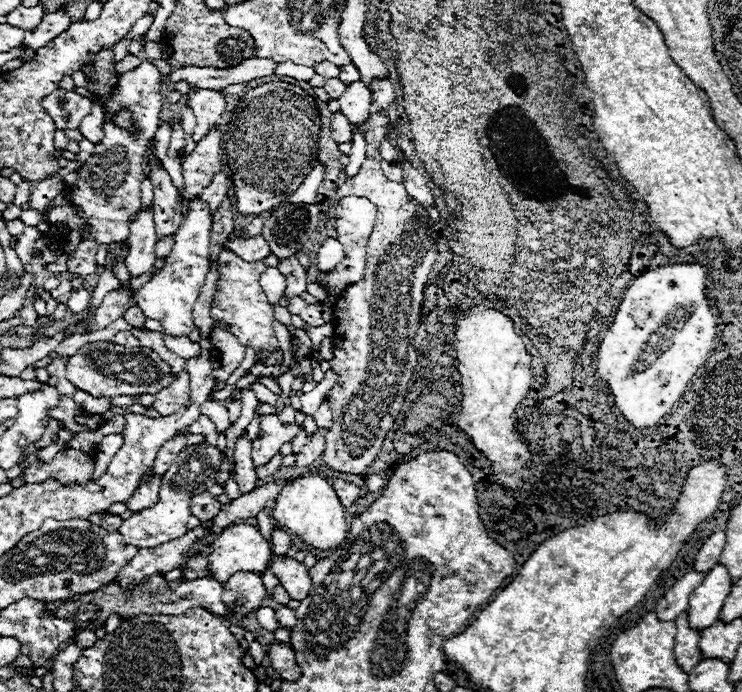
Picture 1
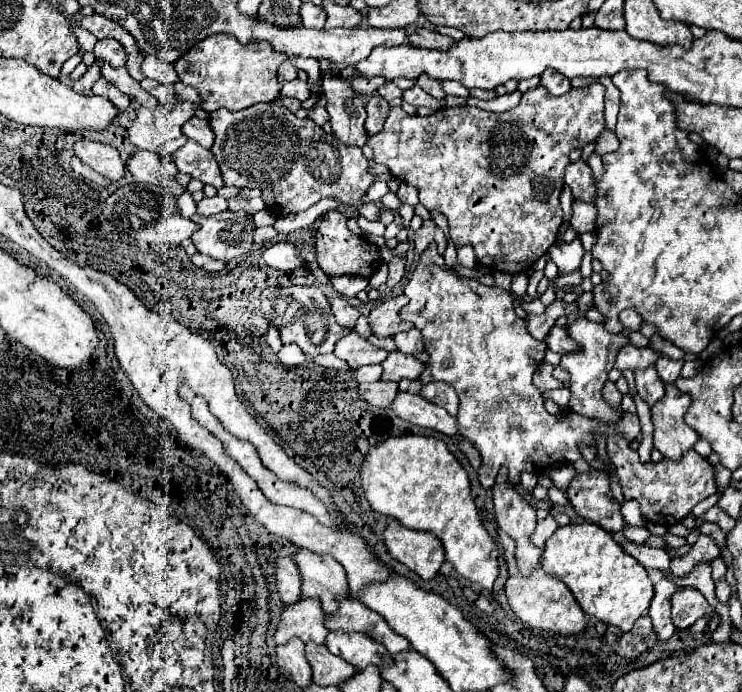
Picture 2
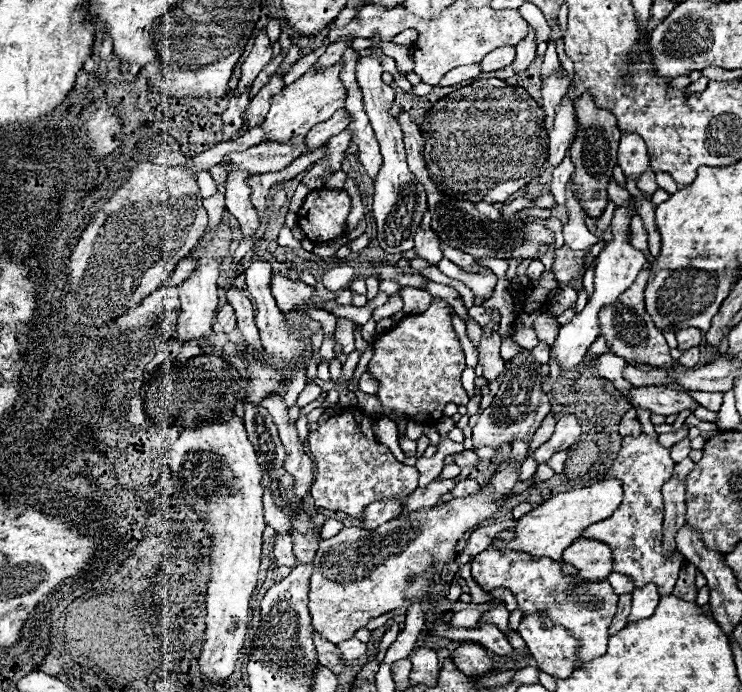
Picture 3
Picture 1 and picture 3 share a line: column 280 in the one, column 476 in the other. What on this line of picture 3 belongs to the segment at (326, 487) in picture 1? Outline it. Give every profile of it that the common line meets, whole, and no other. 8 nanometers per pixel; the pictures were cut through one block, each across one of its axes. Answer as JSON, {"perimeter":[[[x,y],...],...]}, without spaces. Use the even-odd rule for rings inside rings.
{"perimeter":[[[504,458],[498,462],[488,484],[480,486],[472,496],[396,516],[374,530],[350,526],[330,540],[320,540],[314,574],[310,578],[310,614],[314,630],[328,642],[340,644],[354,638],[356,630],[364,628],[368,620],[400,608],[408,610],[410,604],[420,602],[428,594],[434,574],[442,572],[444,564],[454,554],[458,540],[470,528],[490,520],[518,482],[520,466],[510,466],[510,458]]]}

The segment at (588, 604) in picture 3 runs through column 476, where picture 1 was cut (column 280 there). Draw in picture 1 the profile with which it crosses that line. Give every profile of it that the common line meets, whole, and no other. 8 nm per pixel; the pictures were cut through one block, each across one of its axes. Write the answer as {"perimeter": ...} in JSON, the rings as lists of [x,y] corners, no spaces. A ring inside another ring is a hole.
{"perimeter":[[[286,554],[274,556],[270,564],[272,574],[280,580],[280,584],[286,588],[292,600],[304,600],[311,588],[308,568],[302,562],[296,562],[294,558],[288,558]]]}

